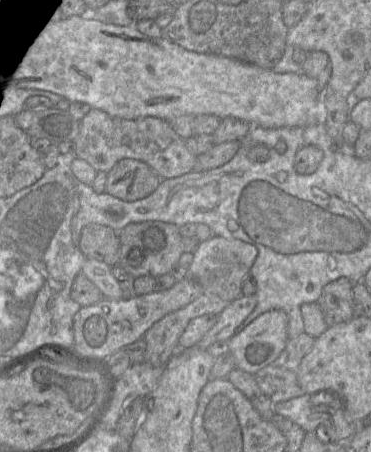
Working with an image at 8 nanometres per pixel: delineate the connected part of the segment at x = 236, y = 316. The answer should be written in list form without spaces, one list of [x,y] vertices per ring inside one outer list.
[[[256,294],[241,295],[219,314],[217,323],[203,336],[196,347],[207,349],[217,341],[228,341],[238,326],[250,315],[257,304]]]

